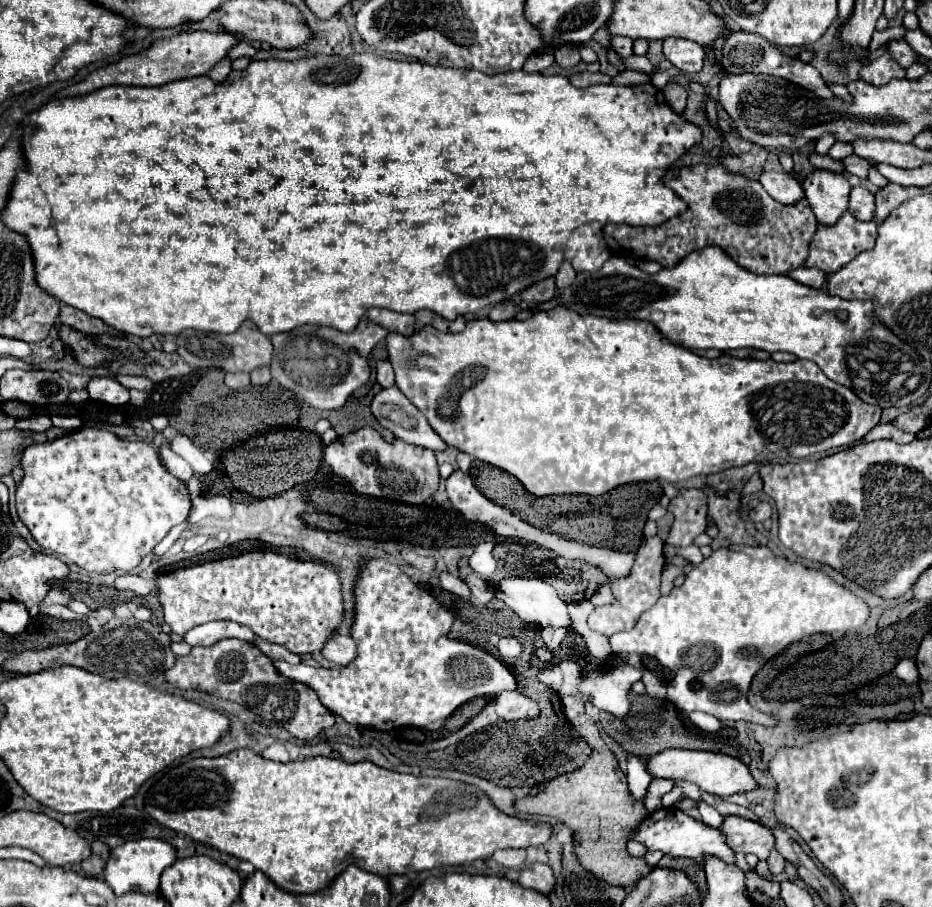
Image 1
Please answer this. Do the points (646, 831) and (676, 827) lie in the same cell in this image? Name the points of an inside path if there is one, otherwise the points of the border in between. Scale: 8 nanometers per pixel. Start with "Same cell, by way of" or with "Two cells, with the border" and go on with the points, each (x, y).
Same cell, by way of (655, 840), (676, 829)

